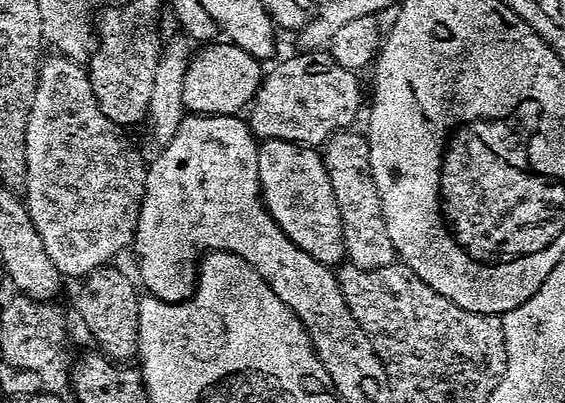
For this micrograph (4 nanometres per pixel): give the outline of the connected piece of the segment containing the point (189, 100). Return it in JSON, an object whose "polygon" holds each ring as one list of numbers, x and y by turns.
{"polygon":[[214,42,202,47,192,57,186,70,182,102,188,113,234,114,249,103,262,82,262,63,253,55,228,42]]}

